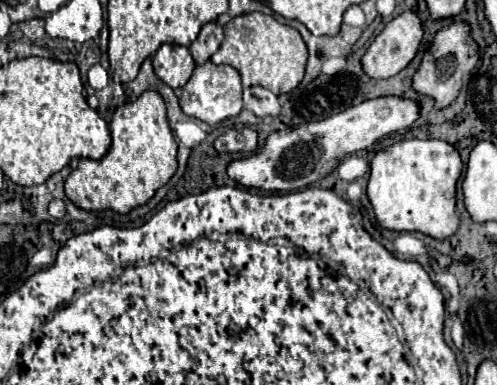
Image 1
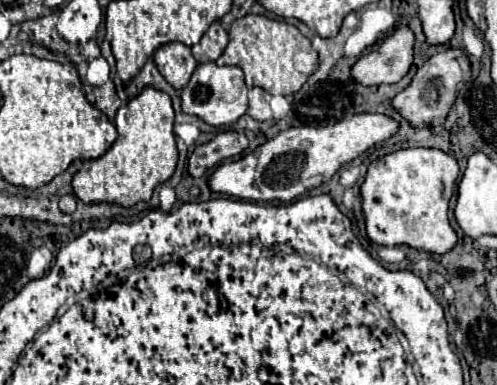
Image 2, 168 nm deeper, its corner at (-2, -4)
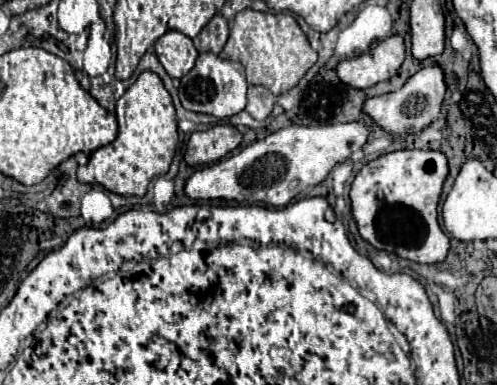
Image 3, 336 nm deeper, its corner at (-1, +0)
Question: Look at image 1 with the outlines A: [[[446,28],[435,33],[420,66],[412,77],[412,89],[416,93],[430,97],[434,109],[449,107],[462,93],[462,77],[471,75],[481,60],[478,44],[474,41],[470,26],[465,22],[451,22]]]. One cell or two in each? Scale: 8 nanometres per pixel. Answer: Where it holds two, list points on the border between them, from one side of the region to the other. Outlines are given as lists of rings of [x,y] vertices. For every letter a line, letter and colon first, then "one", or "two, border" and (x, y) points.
A: one

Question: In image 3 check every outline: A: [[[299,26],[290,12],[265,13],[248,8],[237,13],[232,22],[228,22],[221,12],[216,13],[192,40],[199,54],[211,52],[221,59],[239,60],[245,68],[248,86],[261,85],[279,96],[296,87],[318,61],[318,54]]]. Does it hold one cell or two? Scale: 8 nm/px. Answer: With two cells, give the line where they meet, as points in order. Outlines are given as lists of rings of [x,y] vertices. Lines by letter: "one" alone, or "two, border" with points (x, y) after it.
A: two, border (230, 22), (227, 40), (218, 54)

